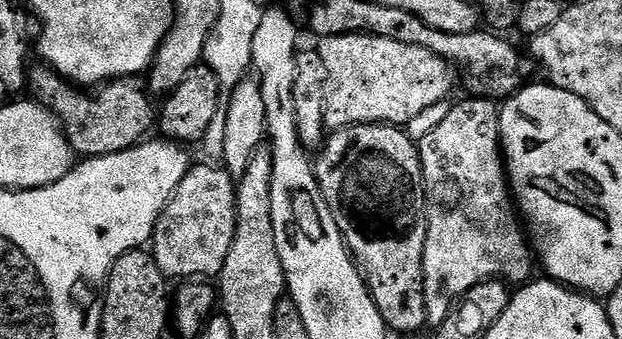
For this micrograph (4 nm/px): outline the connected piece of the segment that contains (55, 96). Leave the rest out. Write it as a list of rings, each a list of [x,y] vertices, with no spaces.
[[[38,65],[30,67],[29,90],[35,93],[32,94],[34,101],[55,115],[76,155],[89,159],[125,152],[144,141],[151,129],[156,129],[157,106],[151,103],[152,95],[142,77],[116,78],[91,93],[68,82],[50,66]]]

